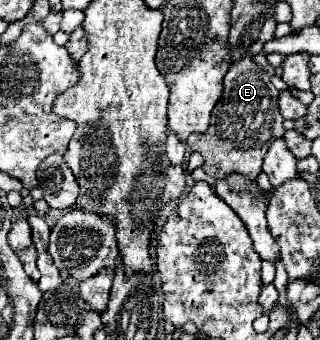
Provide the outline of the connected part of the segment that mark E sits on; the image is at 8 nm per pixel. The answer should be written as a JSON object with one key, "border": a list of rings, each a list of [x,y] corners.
{"border":[[[243,56],[231,64],[225,76],[225,90],[217,108],[211,114],[211,124],[203,134],[191,134],[187,144],[191,150],[201,152],[205,158],[205,172],[213,178],[223,180],[231,172],[247,176],[247,180],[257,180],[261,174],[261,164],[267,148],[279,138],[283,138],[283,116],[277,106],[279,90],[271,84],[269,74],[255,64],[251,56]]]}

